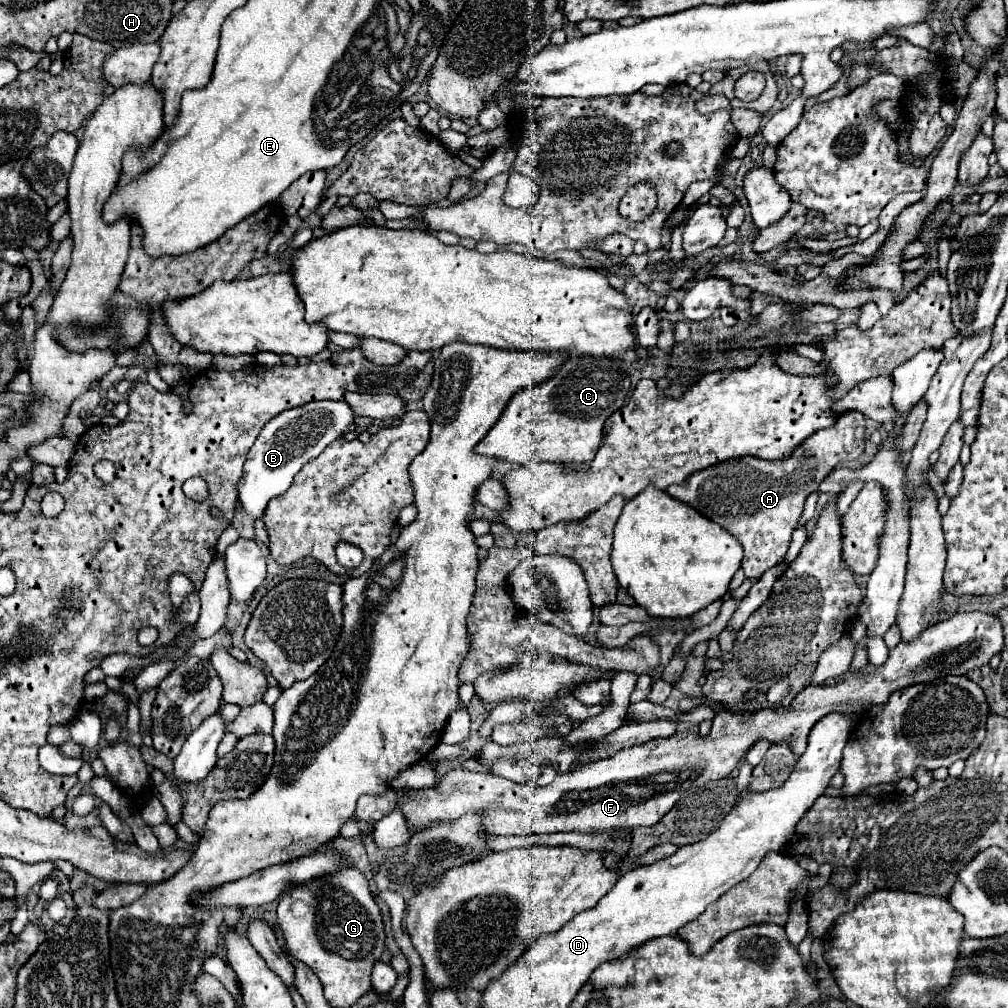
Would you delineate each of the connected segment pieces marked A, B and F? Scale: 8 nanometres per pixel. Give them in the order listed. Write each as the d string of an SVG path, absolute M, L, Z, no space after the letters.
M850 411L840 415L832 427L820 429L814 435L810 435L806 441L802 441L786 461L762 461L758 457L738 457L738 459L722 461L718 465L712 465L710 469L692 473L682 485L672 485L668 493L678 501L688 503L704 517L716 521L726 531L730 531L744 547L742 569L746 579L760 579L770 567L778 565L784 559L796 523L802 515L806 497L818 489L822 479L828 477L838 463L860 457L864 453L864 445L866 445L866 417L862 413Z
M314 401L286 409L272 417L260 431L254 447L244 463L244 475L238 481L240 503L252 517L262 517L268 501L282 495L302 465L318 457L342 431L354 421L352 409L344 401Z
M956 613L954 617L928 627L914 641L900 641L894 649L890 649L886 663L880 667L868 663L860 671L852 671L852 673L848 671L842 677L834 677L820 685L808 685L802 693L796 695L796 699L788 707L770 707L770 709L760 709L760 711L734 711L734 713L724 711L723 707L717 706L716 702L702 697L701 687L697 685L697 682L703 674L706 657L690 656L682 679L674 687L699 703L716 706L717 715L714 717L714 725L712 725L712 731L708 733L708 737L700 737L700 735L694 737L692 729L676 731L672 737L654 739L654 741L648 741L646 745L622 749L622 751L614 753L612 757L578 765L576 769L572 769L568 773L558 771L556 779L546 787L514 783L514 781L496 777L488 771L470 771L470 769L458 767L458 769L448 771L444 777L440 777L434 787L412 789L412 795L408 795L402 801L402 815L406 819L408 829L422 831L422 829L430 829L432 825L436 825L440 821L456 821L466 813L480 813L480 829L486 835L524 835L524 837L532 835L532 831L536 835L542 835L542 833L554 833L554 831L598 833L598 831L622 831L622 829L634 829L634 827L650 827L650 825L656 825L674 807L674 803L682 797L684 791L688 791L692 787L700 787L702 783L708 783L708 781L728 777L756 741L760 741L760 739L766 739L768 743L786 741L786 743L790 743L792 751L796 755L800 755L806 749L810 729L824 715L862 713L862 711L870 709L872 705L884 705L894 691L902 691L908 685L928 683L928 681L948 677L948 675L964 675L970 669L986 665L992 655L1000 653L1002 643L1004 643L1002 625L994 615Z

